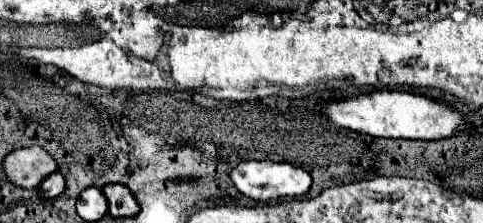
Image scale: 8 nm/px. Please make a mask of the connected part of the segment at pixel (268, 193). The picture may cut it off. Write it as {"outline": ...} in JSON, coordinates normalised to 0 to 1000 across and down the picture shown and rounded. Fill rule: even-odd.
{"outline":[[[516,717],[478,771],[499,870],[524,897],[569,897],[582,879],[627,879],[644,843],[640,771],[578,726]]]}

